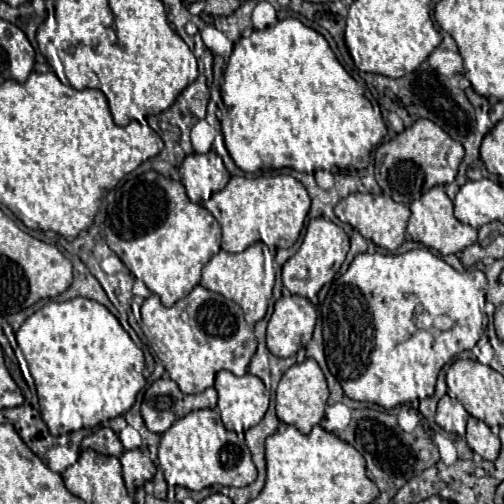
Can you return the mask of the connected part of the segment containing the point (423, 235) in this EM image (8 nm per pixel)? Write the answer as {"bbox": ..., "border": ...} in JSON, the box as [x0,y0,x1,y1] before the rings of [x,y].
{"bbox":[408,186,478,254],"border":[[[436,186],[436,188],[430,188],[428,192],[424,192],[418,200],[414,200],[410,204],[410,212],[412,212],[412,216],[408,220],[408,234],[412,236],[412,240],[426,244],[428,248],[436,248],[442,254],[462,252],[466,246],[474,244],[478,238],[476,228],[462,224],[452,214],[452,200],[446,196],[444,186]]]}

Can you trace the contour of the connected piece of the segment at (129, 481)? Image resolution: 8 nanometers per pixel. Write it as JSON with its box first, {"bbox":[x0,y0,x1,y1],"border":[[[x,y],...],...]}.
{"bbox":[120,448,156,494],"border":[[[134,448],[134,450],[126,450],[120,458],[122,462],[122,476],[126,482],[126,488],[130,494],[134,494],[136,488],[140,488],[146,480],[152,480],[156,466],[150,460],[148,452],[144,448]]]}

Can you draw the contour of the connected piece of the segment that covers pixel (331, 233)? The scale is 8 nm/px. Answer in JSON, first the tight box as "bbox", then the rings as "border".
{"bbox":[282,218,350,300],"border":[[[312,218],[308,222],[308,228],[306,228],[306,236],[302,240],[302,246],[300,250],[286,260],[286,264],[282,266],[282,282],[284,286],[292,292],[292,294],[298,294],[298,296],[304,296],[308,300],[316,298],[316,294],[320,292],[320,288],[330,282],[334,278],[334,274],[340,270],[346,254],[348,254],[348,248],[350,248],[350,240],[348,240],[348,234],[336,226],[332,220],[326,220],[326,218]]]}

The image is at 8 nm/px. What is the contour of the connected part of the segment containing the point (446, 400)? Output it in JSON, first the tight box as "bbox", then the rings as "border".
{"bbox":[436,396,470,436],"border":[[[444,396],[440,402],[438,402],[438,410],[436,410],[436,424],[446,430],[446,432],[452,432],[452,434],[458,434],[458,436],[464,436],[464,430],[466,430],[466,420],[470,418],[470,414],[464,410],[464,406],[450,398],[450,396]]]}

